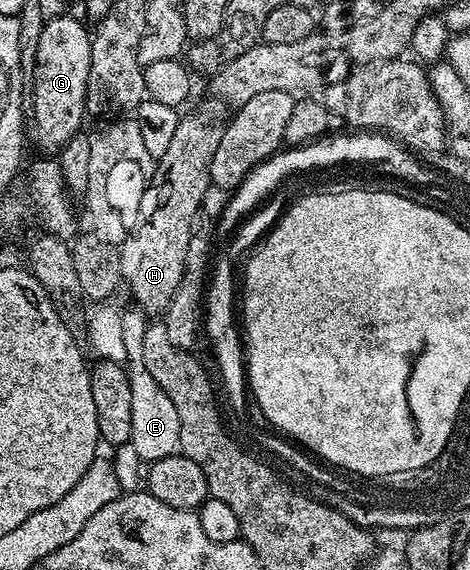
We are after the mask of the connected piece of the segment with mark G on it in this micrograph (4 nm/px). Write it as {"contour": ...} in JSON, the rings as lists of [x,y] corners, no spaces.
{"contour":[[[54,18],[45,23],[40,34],[40,46],[36,51],[35,84],[32,86],[32,96],[29,105],[34,105],[34,134],[43,146],[43,151],[58,152],[74,135],[83,129],[82,118],[86,112],[86,81],[90,67],[90,39],[89,29],[85,30],[74,18]]]}

